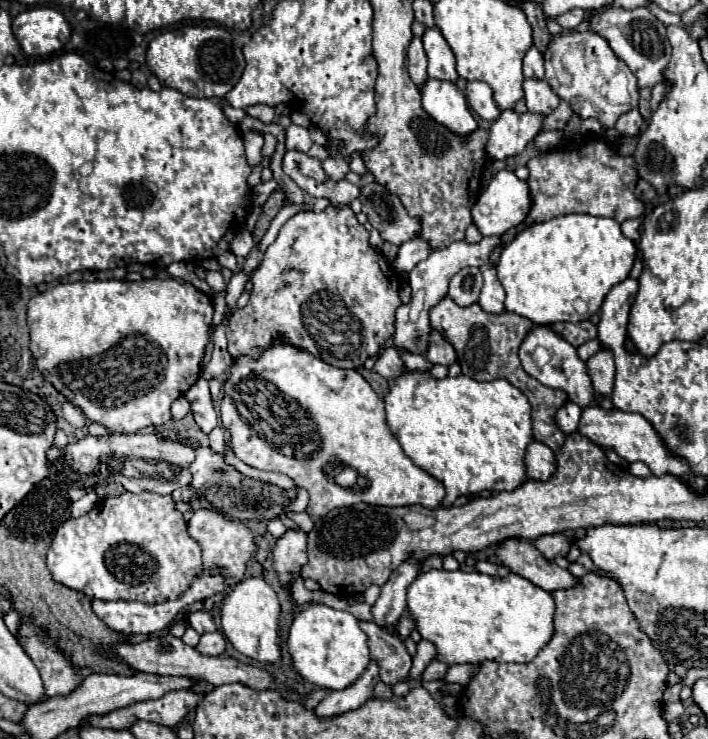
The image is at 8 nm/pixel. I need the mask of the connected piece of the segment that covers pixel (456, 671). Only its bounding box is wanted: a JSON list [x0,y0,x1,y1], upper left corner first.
[444,664,476,686]

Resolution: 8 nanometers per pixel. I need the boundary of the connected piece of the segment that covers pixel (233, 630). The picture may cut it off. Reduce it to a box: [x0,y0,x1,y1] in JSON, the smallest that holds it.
[220,576,280,662]

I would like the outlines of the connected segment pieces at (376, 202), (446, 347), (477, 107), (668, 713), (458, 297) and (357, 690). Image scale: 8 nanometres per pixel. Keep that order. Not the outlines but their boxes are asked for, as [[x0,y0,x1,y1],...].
[[360,182,422,246],[426,330,456,366],[466,82,500,122],[662,701,684,722],[448,268,482,306],[316,660,380,716]]

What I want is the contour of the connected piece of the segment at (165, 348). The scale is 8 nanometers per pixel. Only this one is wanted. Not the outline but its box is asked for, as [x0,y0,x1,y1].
[28,278,214,432]

